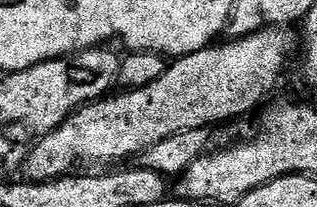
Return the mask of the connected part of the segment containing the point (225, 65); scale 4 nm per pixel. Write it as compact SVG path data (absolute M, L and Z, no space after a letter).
M264 27L244 37L227 39L224 45L212 43L206 49L172 60L167 66L165 75L161 75L161 79L153 79L153 83L145 87L119 91L83 106L65 123L61 123L61 127L57 127L52 133L42 134L36 140L39 142L29 149L25 157L26 180L38 183L68 176L74 170L71 168L78 161L123 163L126 162L123 161L126 157L138 158L139 154L153 147L153 143L161 143L161 139L169 139L169 135L177 135L177 131L210 130L211 125L223 125L234 117L243 117L246 113L253 112L255 108L258 110L268 100L266 97L274 91L287 60L294 53L296 56L300 48L300 38L296 30L295 33L293 30L294 28L291 27Z

